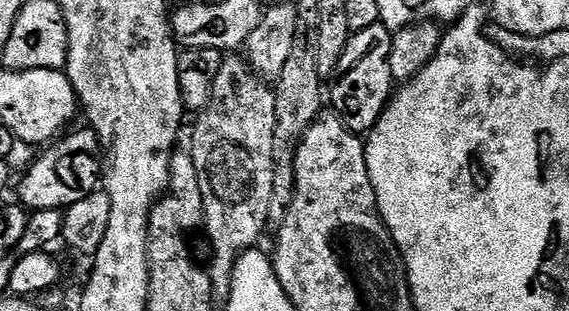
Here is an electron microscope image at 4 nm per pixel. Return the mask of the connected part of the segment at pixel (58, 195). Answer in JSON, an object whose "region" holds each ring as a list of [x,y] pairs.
{"region":[[[83,127],[79,133],[69,133],[67,132],[57,143],[51,144],[45,150],[47,153],[36,158],[34,166],[23,175],[22,182],[18,185],[17,200],[27,210],[65,210],[66,206],[80,203],[80,199],[84,199],[99,188],[104,158],[98,136],[89,127]]]}

